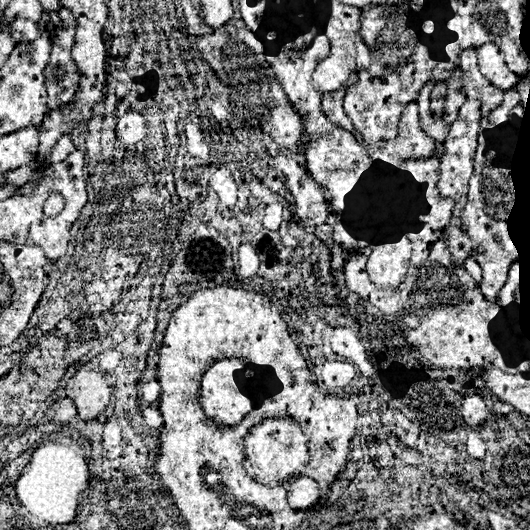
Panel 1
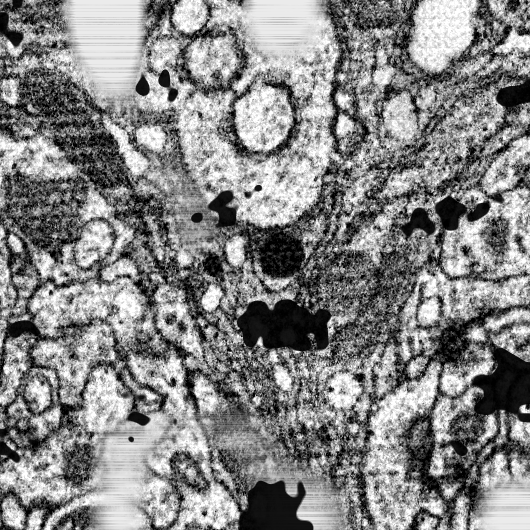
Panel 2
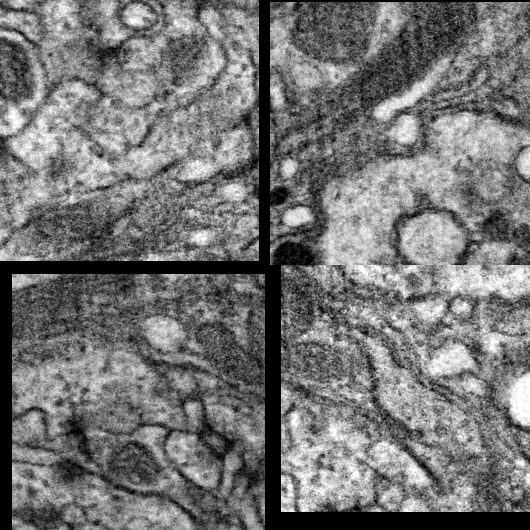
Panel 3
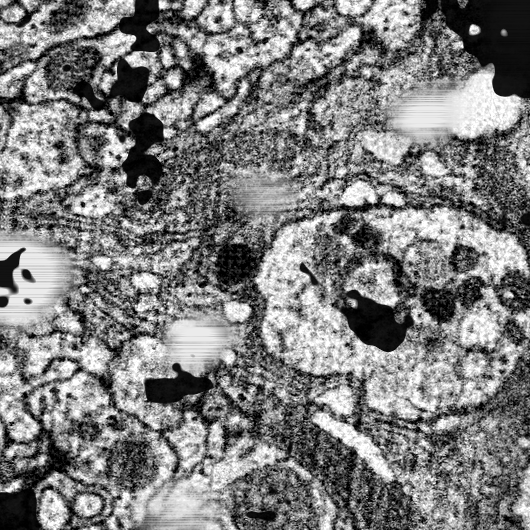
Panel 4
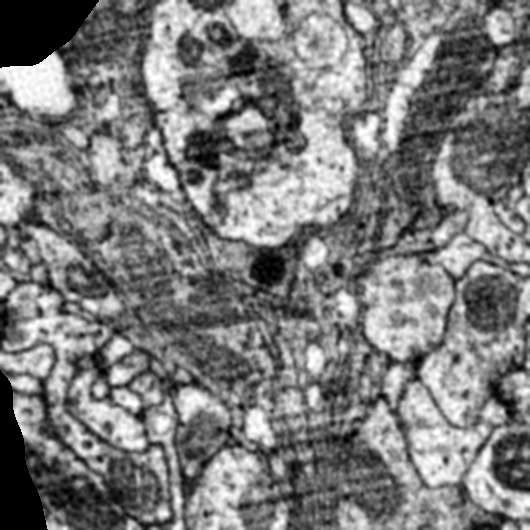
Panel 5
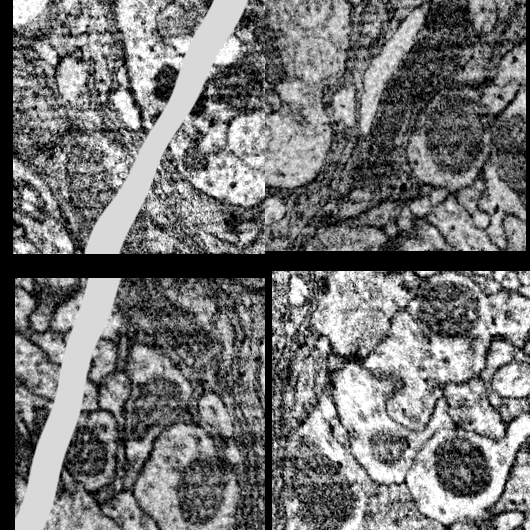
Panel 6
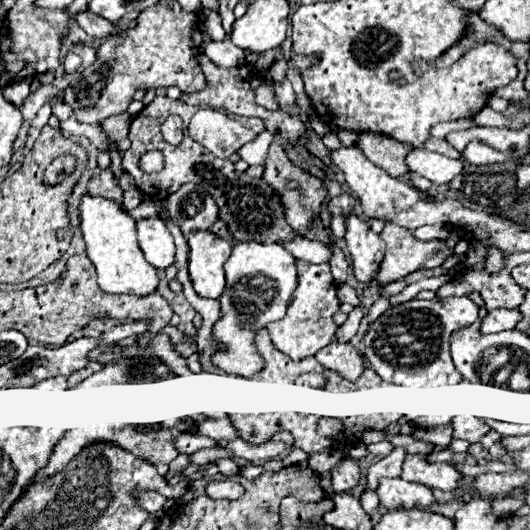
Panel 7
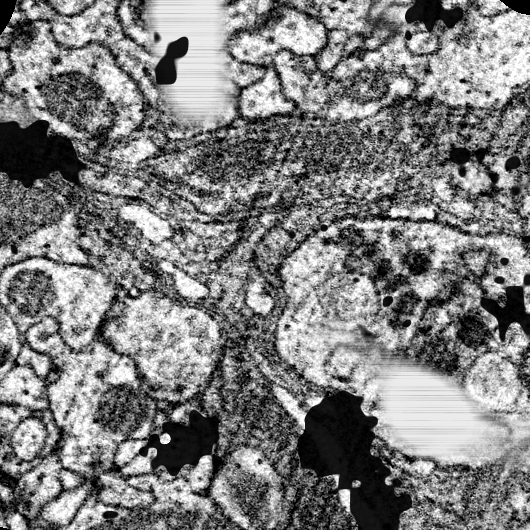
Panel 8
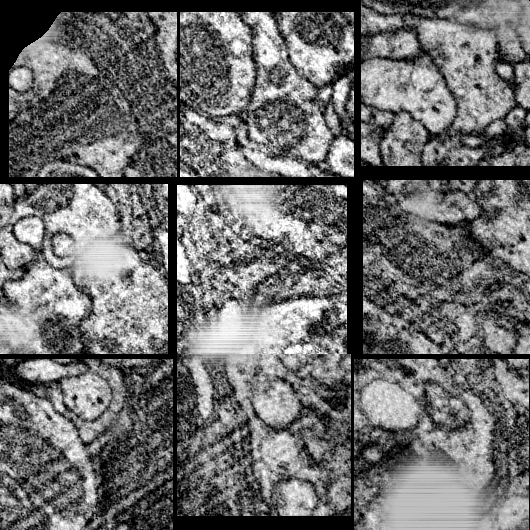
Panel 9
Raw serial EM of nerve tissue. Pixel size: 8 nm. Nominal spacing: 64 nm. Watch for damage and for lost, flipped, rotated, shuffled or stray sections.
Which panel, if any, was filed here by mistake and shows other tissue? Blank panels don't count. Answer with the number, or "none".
7

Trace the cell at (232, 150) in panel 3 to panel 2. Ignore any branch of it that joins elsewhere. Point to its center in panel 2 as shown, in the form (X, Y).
(172, 318)

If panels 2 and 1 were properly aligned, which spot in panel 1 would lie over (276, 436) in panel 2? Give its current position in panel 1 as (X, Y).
(201, 74)

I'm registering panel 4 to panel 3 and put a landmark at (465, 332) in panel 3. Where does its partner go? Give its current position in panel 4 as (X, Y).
(398, 177)

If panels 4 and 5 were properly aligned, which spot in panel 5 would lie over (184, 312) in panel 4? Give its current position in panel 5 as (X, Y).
(331, 300)

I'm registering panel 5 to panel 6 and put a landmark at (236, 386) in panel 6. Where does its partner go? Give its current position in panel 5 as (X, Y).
(281, 406)

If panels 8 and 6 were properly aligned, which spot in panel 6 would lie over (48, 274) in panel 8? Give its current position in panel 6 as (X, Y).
(362, 437)

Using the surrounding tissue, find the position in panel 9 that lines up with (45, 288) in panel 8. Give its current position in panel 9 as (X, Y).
(59, 193)

